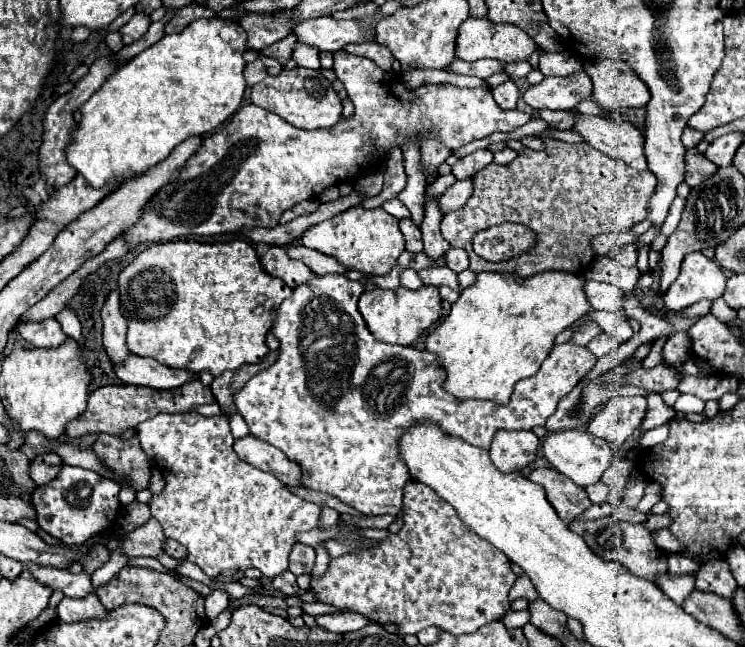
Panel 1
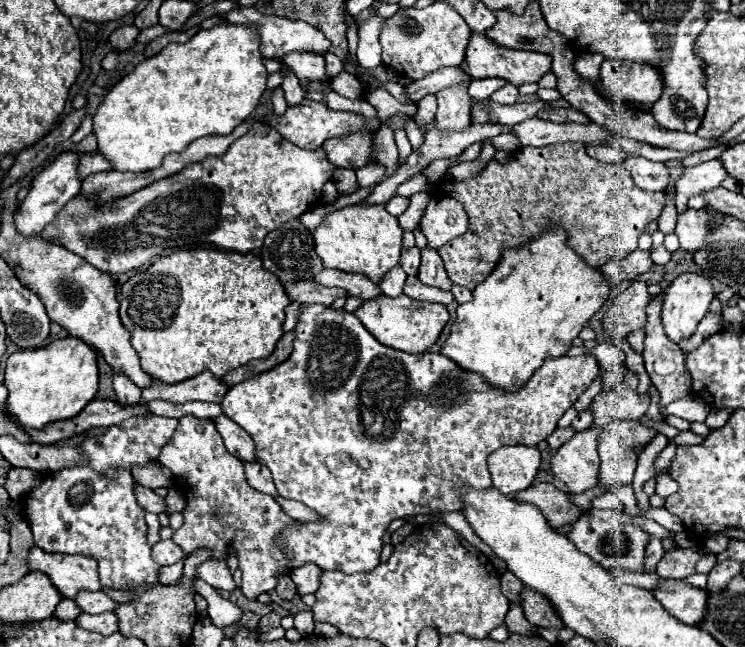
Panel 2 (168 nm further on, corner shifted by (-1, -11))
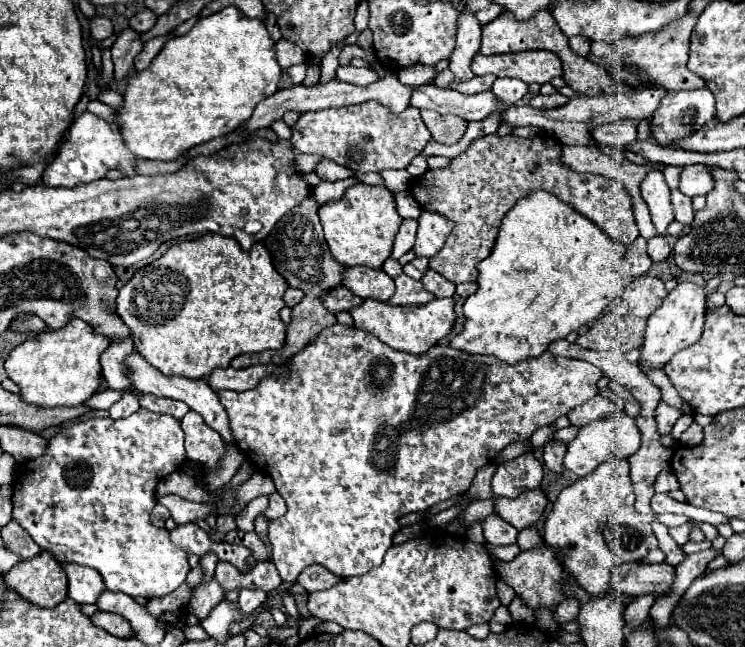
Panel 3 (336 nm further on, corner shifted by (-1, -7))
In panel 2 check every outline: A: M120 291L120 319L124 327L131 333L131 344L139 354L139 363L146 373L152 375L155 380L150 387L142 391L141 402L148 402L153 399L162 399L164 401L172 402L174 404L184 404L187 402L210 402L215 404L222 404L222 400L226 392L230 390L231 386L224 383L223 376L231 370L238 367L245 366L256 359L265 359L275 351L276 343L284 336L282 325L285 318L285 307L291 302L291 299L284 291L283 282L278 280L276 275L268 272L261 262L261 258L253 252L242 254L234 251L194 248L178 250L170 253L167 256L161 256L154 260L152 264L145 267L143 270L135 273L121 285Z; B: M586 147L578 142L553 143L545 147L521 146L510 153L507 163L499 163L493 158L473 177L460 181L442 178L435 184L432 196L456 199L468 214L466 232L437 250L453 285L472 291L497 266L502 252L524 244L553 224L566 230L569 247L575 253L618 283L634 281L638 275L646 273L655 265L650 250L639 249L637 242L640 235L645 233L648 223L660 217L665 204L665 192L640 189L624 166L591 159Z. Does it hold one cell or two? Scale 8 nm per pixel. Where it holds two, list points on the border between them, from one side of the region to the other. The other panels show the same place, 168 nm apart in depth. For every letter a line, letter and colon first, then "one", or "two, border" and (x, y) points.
A: two, border (222, 378), (206, 369), (175, 383), (155, 379)
B: two, border (637, 247), (622, 258), (608, 260), (599, 268)

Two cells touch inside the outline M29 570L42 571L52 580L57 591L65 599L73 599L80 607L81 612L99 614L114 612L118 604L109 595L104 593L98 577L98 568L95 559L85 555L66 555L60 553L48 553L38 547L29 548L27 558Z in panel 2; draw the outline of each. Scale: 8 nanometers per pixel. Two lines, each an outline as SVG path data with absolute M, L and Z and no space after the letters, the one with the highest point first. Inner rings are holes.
M29 548L29 570L42 571L52 580L65 599L74 599L82 591L98 591L101 584L95 559L85 555L48 553Z
M102 588L94 592L82 591L73 601L80 607L81 612L91 614L114 612L119 604L104 593Z

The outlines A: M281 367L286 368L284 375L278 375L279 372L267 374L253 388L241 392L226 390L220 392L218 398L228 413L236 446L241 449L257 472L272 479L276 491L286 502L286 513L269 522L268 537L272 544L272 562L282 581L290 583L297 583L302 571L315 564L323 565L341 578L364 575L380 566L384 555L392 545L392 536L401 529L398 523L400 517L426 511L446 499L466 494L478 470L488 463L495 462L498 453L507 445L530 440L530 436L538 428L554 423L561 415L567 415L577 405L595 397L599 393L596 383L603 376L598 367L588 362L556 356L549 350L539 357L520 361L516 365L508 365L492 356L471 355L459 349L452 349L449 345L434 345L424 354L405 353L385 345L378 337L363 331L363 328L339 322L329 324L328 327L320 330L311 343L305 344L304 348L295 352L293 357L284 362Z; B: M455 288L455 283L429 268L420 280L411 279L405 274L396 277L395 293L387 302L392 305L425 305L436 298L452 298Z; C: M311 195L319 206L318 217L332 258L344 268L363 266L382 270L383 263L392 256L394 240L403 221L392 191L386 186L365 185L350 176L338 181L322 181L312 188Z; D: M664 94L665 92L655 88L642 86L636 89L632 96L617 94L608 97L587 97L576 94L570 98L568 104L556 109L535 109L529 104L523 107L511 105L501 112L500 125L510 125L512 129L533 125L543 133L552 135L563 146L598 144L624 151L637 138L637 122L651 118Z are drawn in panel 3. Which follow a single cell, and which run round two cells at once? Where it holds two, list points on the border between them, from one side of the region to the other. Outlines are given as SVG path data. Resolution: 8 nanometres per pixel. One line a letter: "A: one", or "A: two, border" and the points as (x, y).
A: one
B: two, border (419, 280), (427, 290), (437, 297)
C: two, border (360, 182), (350, 186), (337, 200), (319, 206)
D: two, border (636, 122), (631, 118), (624, 117), (600, 123), (588, 133), (593, 143)

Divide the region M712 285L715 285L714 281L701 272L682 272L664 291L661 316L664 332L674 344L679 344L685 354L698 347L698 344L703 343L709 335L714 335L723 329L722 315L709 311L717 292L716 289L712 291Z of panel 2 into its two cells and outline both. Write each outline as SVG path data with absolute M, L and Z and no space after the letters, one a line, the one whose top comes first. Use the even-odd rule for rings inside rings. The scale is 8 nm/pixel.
M682 272L665 289L665 297L662 302L662 326L664 326L668 339L671 339L674 344L688 340L690 336L694 335L702 318L709 313L710 304L717 292L716 289L712 291L712 285L715 285L714 281L701 272Z
M709 311L707 315L702 318L694 335L690 336L688 340L682 340L679 343L681 351L688 354L692 349L698 347L698 344L703 343L704 339L709 335L714 335L717 331L723 329L723 317L720 313L713 313Z

